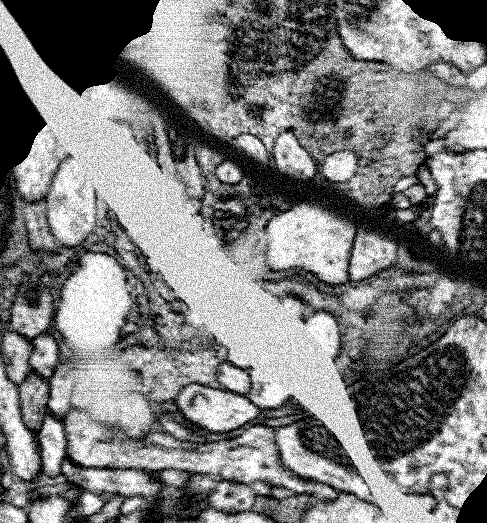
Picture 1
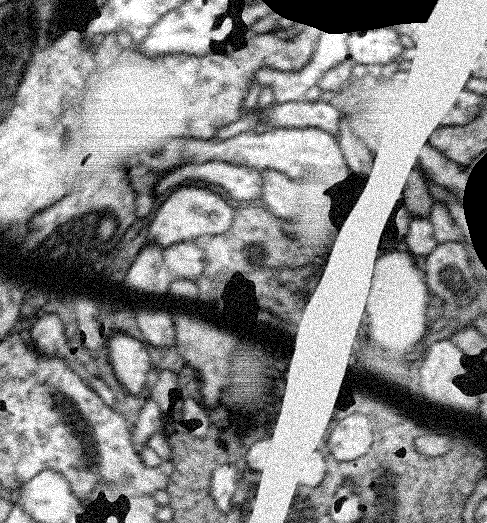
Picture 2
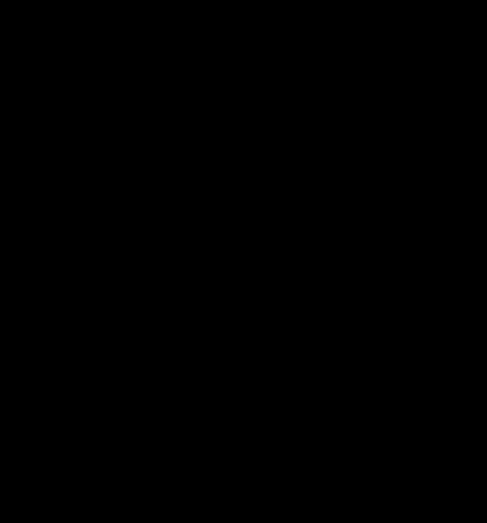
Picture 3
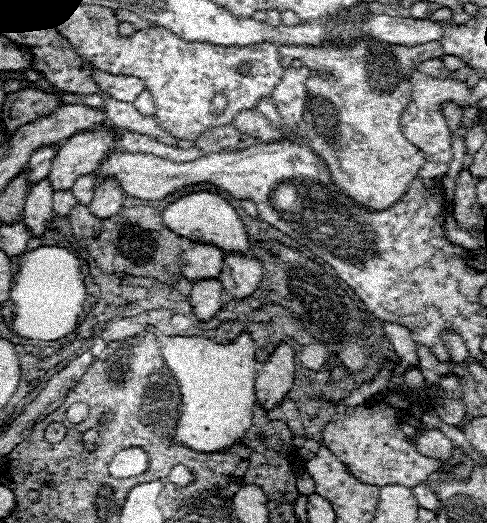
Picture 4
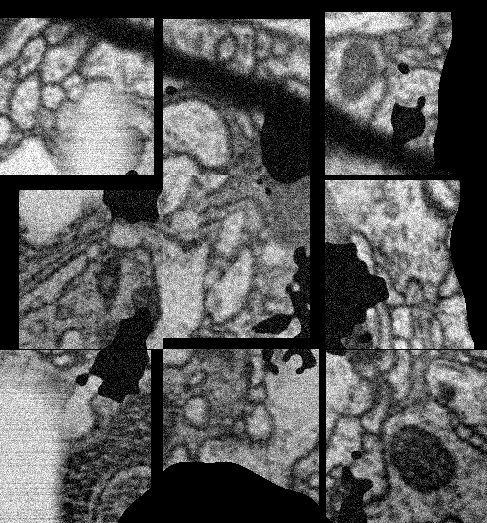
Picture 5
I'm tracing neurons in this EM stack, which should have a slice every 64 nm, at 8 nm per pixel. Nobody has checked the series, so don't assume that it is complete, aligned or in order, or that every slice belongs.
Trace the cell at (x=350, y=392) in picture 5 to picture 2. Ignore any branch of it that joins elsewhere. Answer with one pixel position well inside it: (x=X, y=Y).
(x=39, y=414)

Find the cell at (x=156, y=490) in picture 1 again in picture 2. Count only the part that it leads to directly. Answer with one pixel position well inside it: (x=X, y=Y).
(x=291, y=115)

